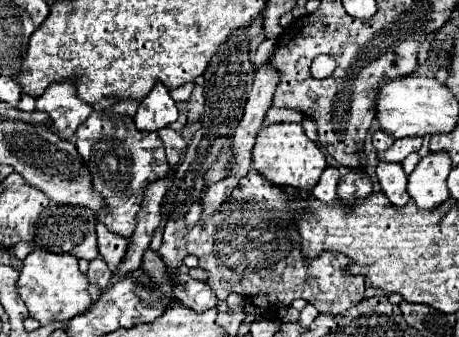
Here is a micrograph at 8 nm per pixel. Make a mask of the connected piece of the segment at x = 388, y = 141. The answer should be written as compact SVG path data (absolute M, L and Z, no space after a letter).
M377 131L377 133L373 133L373 147L377 149L377 151L385 151L385 149L389 149L391 145L393 145L393 137L387 137L387 135L383 135L383 131Z

